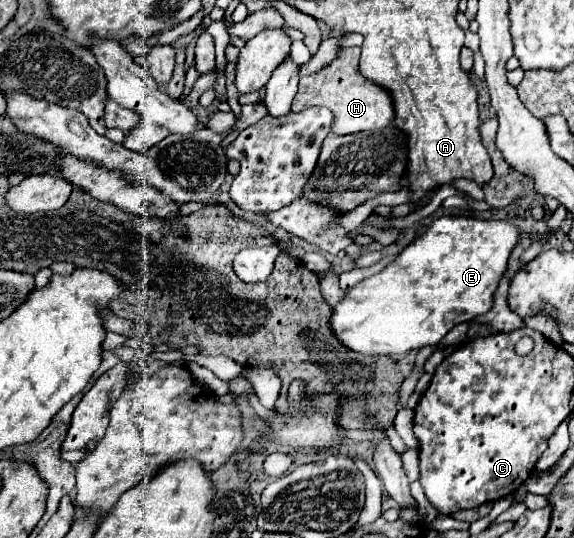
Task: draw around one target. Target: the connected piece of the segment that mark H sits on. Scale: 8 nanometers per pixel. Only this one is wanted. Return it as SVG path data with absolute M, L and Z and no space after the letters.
M344 47L330 65L320 69L310 77L302 77L298 85L298 93L292 103L292 111L302 111L306 107L322 105L334 113L332 131L338 135L358 133L358 131L378 131L394 123L394 101L386 89L366 81L362 73L358 73L360 47Z

